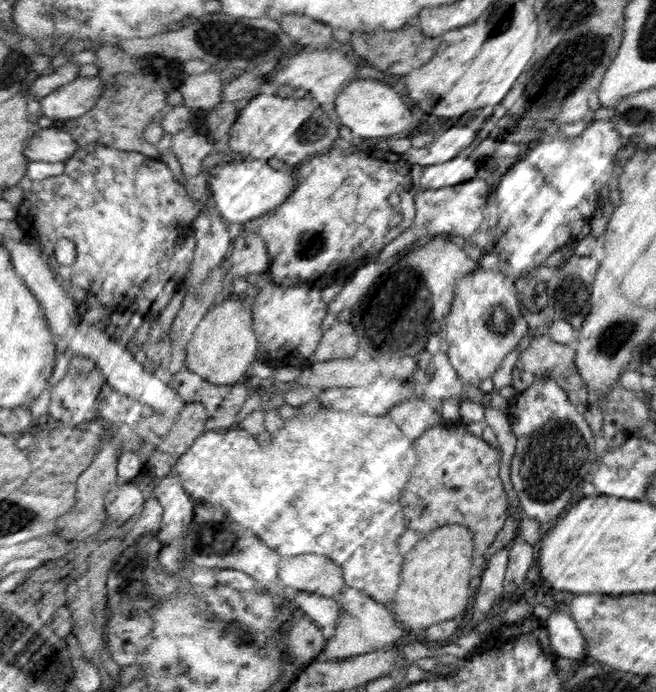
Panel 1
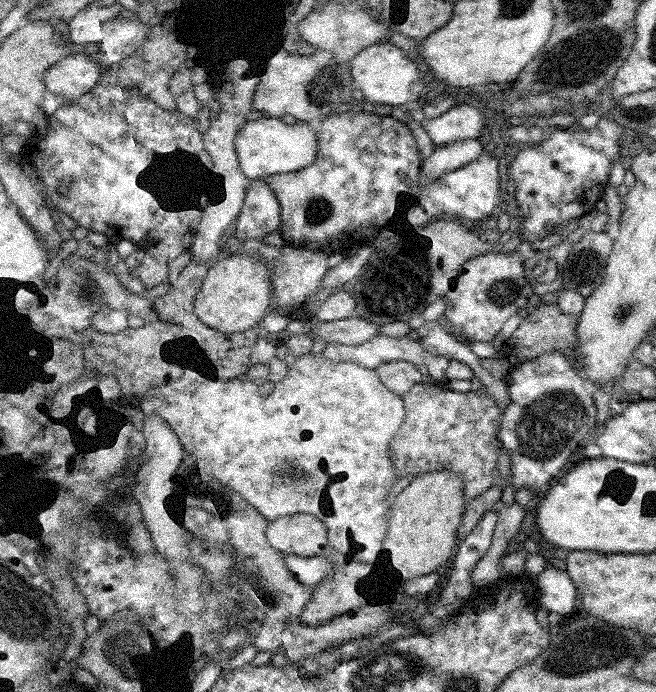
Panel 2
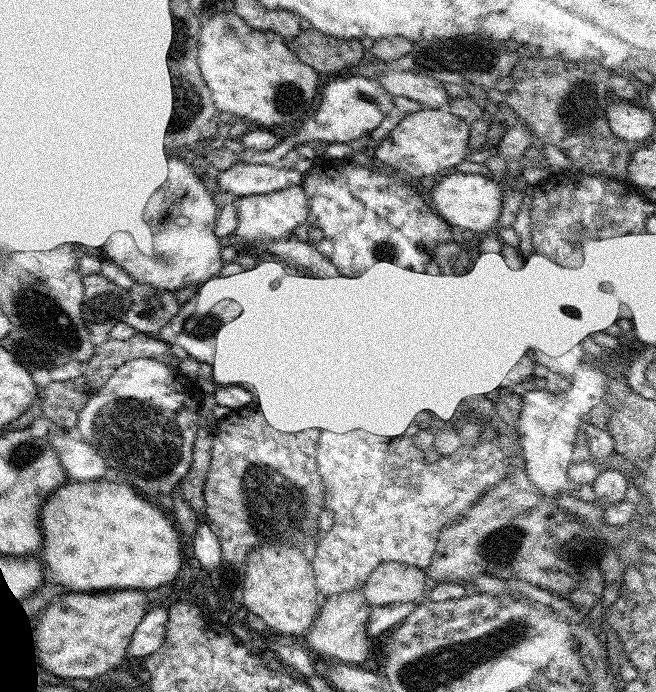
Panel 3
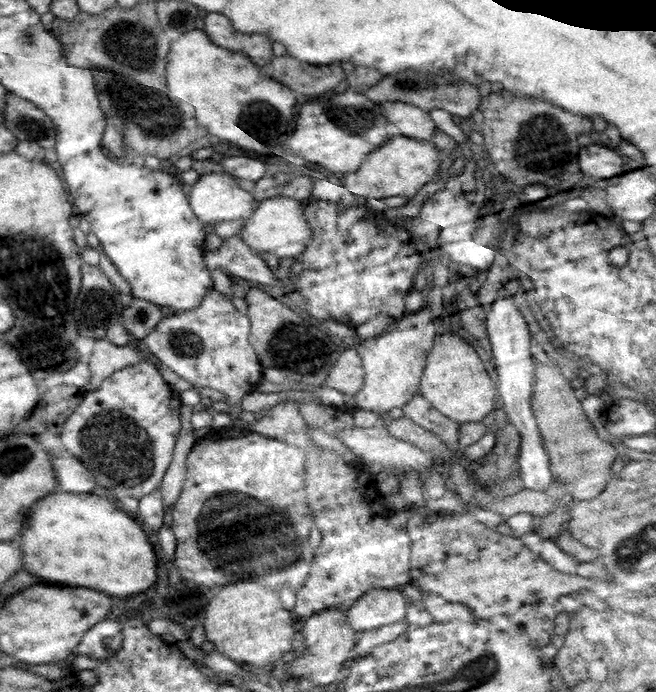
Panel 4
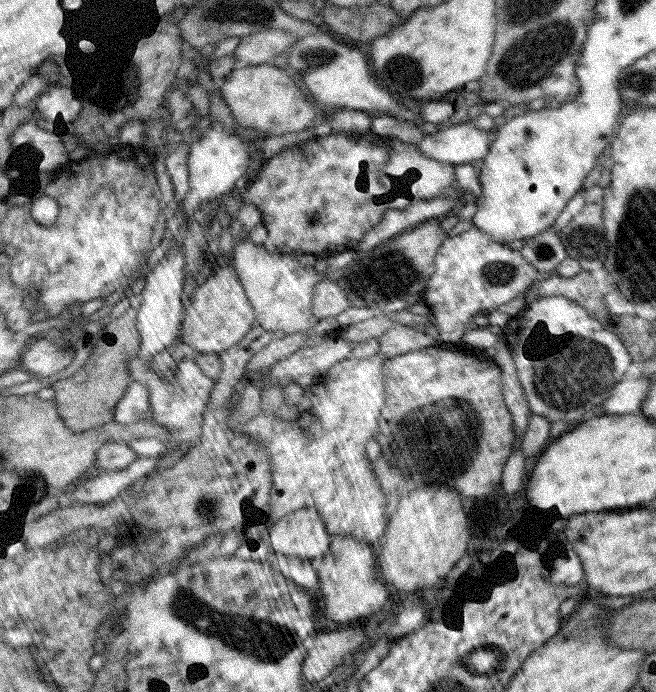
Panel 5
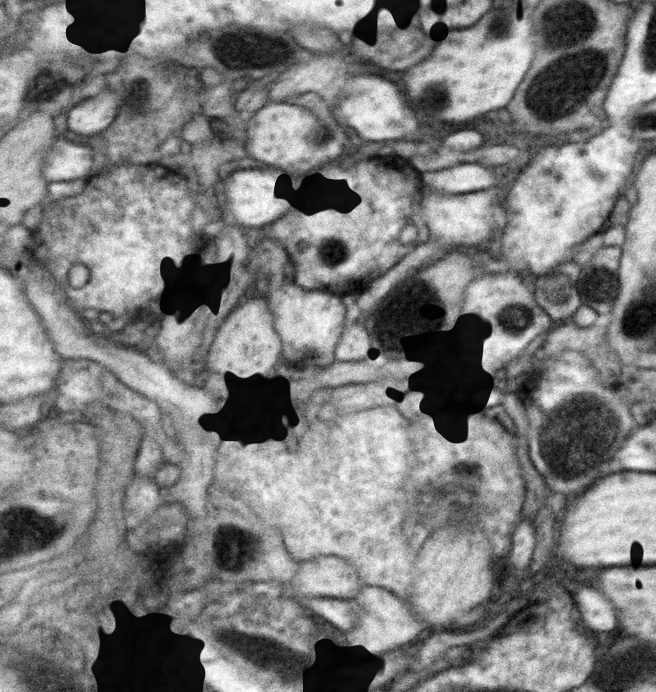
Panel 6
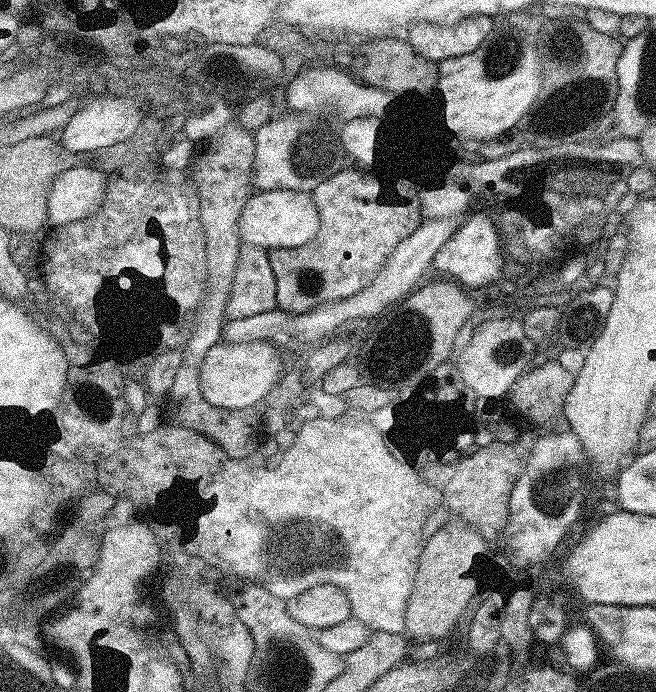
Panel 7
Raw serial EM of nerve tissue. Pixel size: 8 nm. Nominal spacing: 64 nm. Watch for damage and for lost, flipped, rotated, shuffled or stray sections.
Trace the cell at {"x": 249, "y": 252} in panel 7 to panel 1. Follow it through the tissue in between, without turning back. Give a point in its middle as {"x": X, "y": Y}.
{"x": 248, "y": 255}

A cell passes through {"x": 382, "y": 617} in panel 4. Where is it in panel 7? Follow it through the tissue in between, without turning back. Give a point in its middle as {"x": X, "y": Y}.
{"x": 324, "y": 606}

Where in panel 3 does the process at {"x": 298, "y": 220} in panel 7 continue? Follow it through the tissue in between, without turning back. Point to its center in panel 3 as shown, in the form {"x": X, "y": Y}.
{"x": 472, "y": 202}

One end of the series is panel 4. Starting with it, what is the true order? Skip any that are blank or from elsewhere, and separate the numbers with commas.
4, 5, 3, 6, 1, 2, 7

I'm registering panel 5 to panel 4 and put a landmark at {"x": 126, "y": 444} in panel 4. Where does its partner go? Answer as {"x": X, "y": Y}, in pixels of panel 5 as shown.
{"x": 564, "y": 367}

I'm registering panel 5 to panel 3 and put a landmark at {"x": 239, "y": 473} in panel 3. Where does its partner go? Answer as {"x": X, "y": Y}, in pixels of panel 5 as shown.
{"x": 477, "y": 407}

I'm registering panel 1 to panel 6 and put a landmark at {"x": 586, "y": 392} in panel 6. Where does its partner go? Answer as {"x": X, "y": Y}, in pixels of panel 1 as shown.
{"x": 560, "y": 409}

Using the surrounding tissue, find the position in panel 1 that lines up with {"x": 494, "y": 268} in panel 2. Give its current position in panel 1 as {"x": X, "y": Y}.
{"x": 489, "y": 292}

